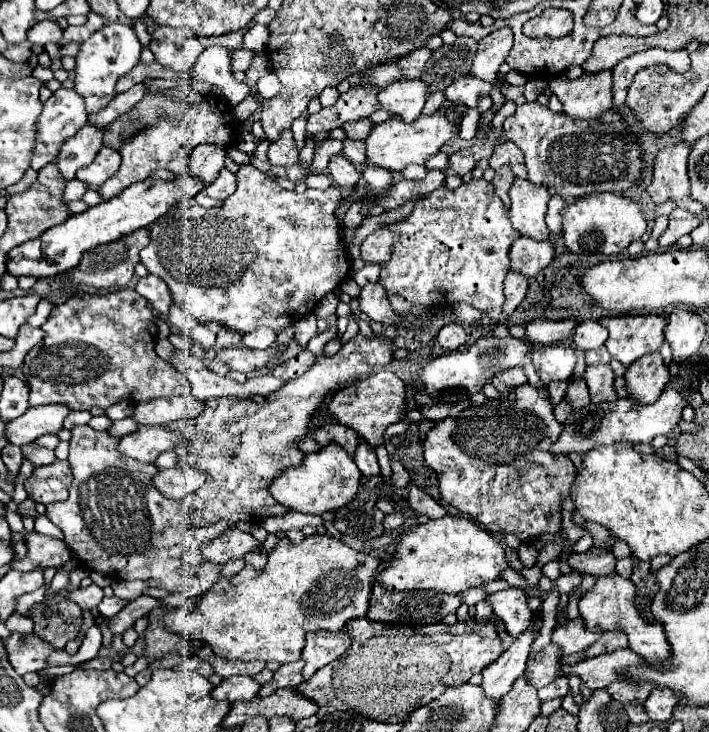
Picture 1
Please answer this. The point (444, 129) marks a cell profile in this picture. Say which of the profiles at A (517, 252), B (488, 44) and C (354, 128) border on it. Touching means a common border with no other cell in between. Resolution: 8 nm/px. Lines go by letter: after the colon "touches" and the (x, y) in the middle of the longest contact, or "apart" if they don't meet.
A: apart
B: apart
C: touches (370, 132)

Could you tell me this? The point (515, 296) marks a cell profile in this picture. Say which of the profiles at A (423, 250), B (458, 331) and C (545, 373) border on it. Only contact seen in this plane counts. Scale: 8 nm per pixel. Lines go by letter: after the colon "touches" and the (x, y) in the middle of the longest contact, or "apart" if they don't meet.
A: touches (504, 293)
B: apart
C: apart

